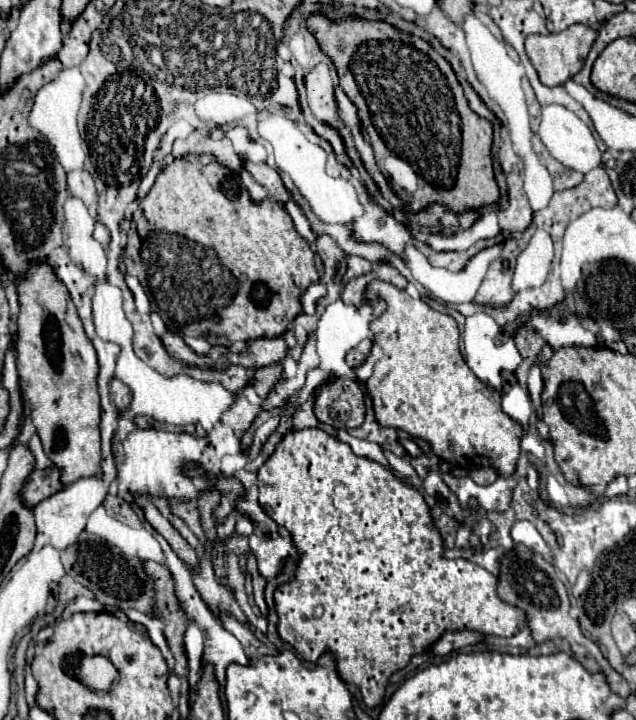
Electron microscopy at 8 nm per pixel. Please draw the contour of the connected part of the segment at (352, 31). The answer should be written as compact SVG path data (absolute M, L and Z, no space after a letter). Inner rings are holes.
M313 13L309 15L307 29L319 41L321 51L329 55L337 67L343 91L359 109L361 125L375 149L379 169L391 171L389 179L393 191L407 201L411 211L419 211L435 201L455 213L497 203L499 187L495 183L491 161L493 125L471 111L455 71L449 61L431 47L431 43L399 31L385 21L367 21L357 15L347 15L335 23L323 13ZM339 41L343 41L343 51L337 49Z

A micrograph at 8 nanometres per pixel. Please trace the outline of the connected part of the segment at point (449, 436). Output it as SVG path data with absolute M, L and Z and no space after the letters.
M373 281L367 285L367 291L377 291L389 305L383 317L371 323L373 339L383 349L381 361L375 363L373 375L367 379L365 387L369 397L373 399L375 419L383 427L401 429L413 437L419 437L431 445L431 451L451 465L469 469L491 467L501 477L509 479L515 473L515 465L519 459L519 441L523 435L521 425L511 419L501 409L503 393L495 387L489 389L487 383L479 381L473 371L467 367L461 351L459 351L459 329L453 317L433 311L421 299L409 297L403 289L397 289L385 281Z

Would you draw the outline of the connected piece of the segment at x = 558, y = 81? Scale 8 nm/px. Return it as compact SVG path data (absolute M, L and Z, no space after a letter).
M577 23L561 33L529 35L525 41L525 51L527 51L533 67L537 69L541 83L547 87L555 87L555 85L563 85L565 81L569 81L573 75L577 75L583 69L585 57L589 55L589 49L591 49L595 37L597 37L595 29Z

